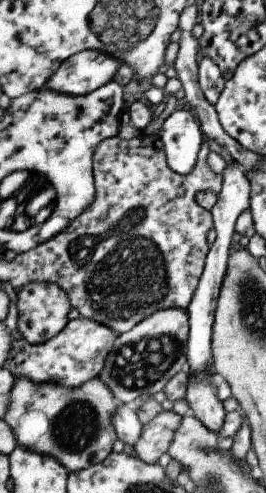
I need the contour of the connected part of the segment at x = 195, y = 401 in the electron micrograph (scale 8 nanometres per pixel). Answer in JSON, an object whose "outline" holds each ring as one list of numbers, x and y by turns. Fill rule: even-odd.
{"outline":[[207,371,187,377,184,398,188,405,188,414,218,435,226,412,223,410,222,401,217,397,215,374]]}

